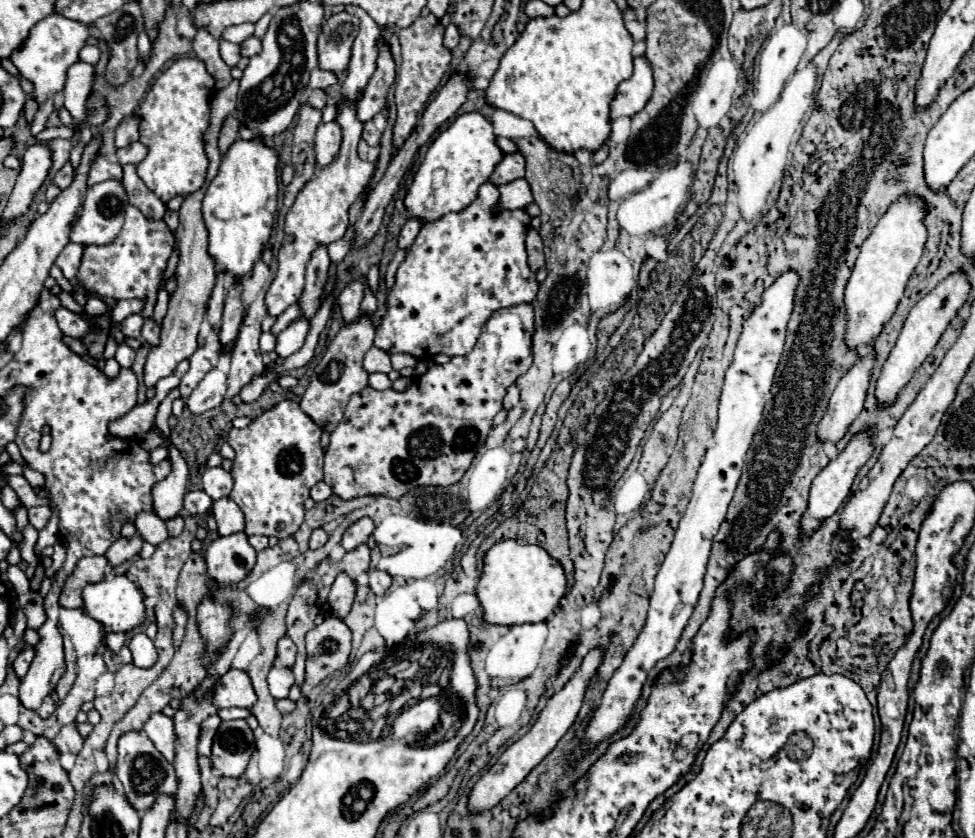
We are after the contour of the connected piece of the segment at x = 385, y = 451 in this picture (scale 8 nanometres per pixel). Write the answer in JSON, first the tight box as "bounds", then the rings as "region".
{"bounds":[324,304,532,500],"region":[[[516,304],[494,312],[484,324],[482,336],[486,340],[478,340],[470,354],[454,356],[448,364],[434,364],[422,378],[412,380],[404,392],[392,388],[378,392],[366,386],[350,398],[344,418],[330,434],[330,444],[324,454],[324,482],[336,496],[342,500],[366,494],[400,498],[418,486],[452,486],[464,476],[474,454],[486,442],[492,418],[502,408],[508,386],[514,384],[518,376],[526,374],[532,364],[532,304]]]}

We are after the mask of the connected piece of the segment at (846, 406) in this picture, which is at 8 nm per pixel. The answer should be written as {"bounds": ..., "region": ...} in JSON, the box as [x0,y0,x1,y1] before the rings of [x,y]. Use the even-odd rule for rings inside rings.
{"bounds":[818,344,876,442],"region":[[[870,344],[866,350],[862,350],[856,364],[840,378],[836,386],[828,410],[818,426],[818,436],[822,440],[838,442],[846,434],[852,420],[860,414],[860,410],[864,408],[864,398],[870,386],[874,364],[876,364],[876,350],[874,344]]]}

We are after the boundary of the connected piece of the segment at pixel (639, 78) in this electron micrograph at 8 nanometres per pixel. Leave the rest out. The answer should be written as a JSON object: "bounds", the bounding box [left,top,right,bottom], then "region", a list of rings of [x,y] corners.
{"bounds":[610,58,652,120],"region":[[[634,58],[634,72],[628,80],[624,80],[618,90],[616,96],[610,104],[610,120],[616,120],[618,116],[634,116],[636,112],[640,112],[646,102],[652,96],[652,70],[646,58]]]}

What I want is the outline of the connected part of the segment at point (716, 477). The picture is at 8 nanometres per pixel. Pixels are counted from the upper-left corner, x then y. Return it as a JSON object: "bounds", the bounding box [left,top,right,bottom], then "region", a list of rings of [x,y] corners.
{"bounds":[582,270,800,750],"region":[[[792,270],[776,276],[772,286],[768,286],[762,292],[760,304],[756,304],[756,308],[750,312],[750,316],[744,322],[744,328],[742,328],[742,334],[740,334],[740,340],[738,340],[738,346],[734,352],[734,360],[732,360],[732,364],[726,372],[726,380],[724,380],[724,390],[722,390],[720,408],[718,408],[718,426],[714,430],[714,444],[708,448],[708,452],[702,460],[702,466],[700,466],[696,482],[694,482],[692,500],[688,504],[684,518],[680,520],[680,526],[676,530],[670,552],[666,554],[666,560],[656,576],[644,630],[640,632],[638,640],[626,654],[622,666],[614,672],[612,680],[608,682],[600,708],[596,708],[594,718],[586,728],[586,734],[584,734],[586,742],[582,744],[582,750],[596,748],[600,744],[600,740],[618,732],[626,724],[626,720],[630,718],[632,708],[640,696],[642,684],[646,682],[648,670],[658,660],[666,658],[674,650],[674,646],[698,602],[712,540],[726,516],[728,504],[732,500],[732,494],[734,494],[736,484],[742,474],[744,456],[752,444],[752,436],[754,436],[756,428],[760,426],[762,410],[770,396],[778,360],[780,360],[782,348],[784,348],[786,324],[788,324],[792,308],[794,308],[794,296],[796,296],[798,282],[800,282],[800,276],[798,276],[798,272],[792,272]]]}

